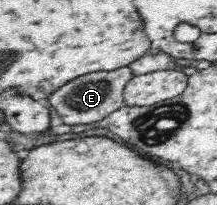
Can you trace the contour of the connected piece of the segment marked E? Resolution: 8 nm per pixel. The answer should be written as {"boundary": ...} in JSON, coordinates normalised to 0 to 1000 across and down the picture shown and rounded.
{"boundary":[[[558,327],[530,346],[447,346],[382,376],[355,376],[336,395],[304,400],[226,463],[217,502],[263,537],[263,571],[300,610],[429,610],[484,580],[516,541],[576,512],[576,415],[618,366],[590,327]]]}

